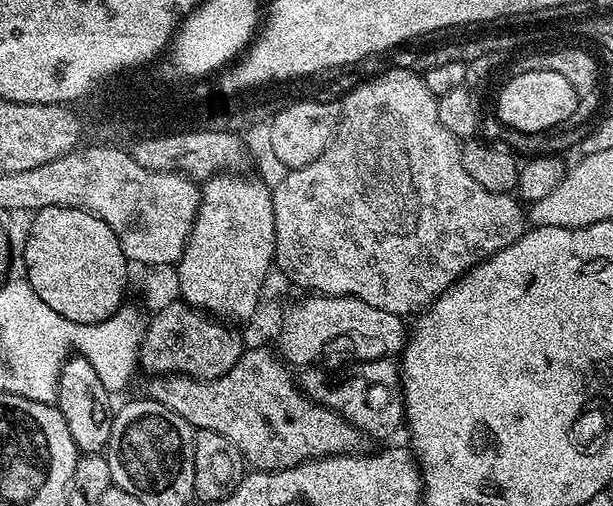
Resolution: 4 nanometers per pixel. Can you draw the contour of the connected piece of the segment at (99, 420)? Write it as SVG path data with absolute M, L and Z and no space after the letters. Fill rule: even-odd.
M76 356L64 363L60 370L60 383L56 386L55 405L66 415L74 444L81 455L103 455L107 451L114 413L112 398L102 380L98 380L98 372L94 372L90 360Z

